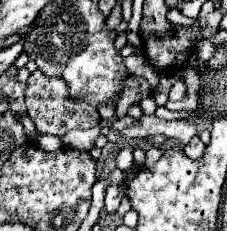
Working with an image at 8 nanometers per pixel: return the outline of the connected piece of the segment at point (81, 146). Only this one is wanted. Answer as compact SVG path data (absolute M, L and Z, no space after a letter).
M98 123L89 129L89 131L79 131L77 133L77 141L73 141L73 133L69 133L67 137L63 137L63 143L71 149L79 149L79 151L89 151L95 147L95 139L101 135L101 125Z

